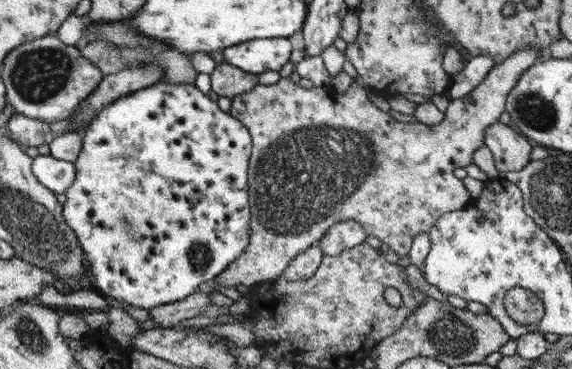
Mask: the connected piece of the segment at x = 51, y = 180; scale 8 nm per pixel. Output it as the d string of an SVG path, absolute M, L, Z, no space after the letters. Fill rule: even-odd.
M52 155L33 158L32 170L38 182L54 194L65 194L75 180L75 164Z

